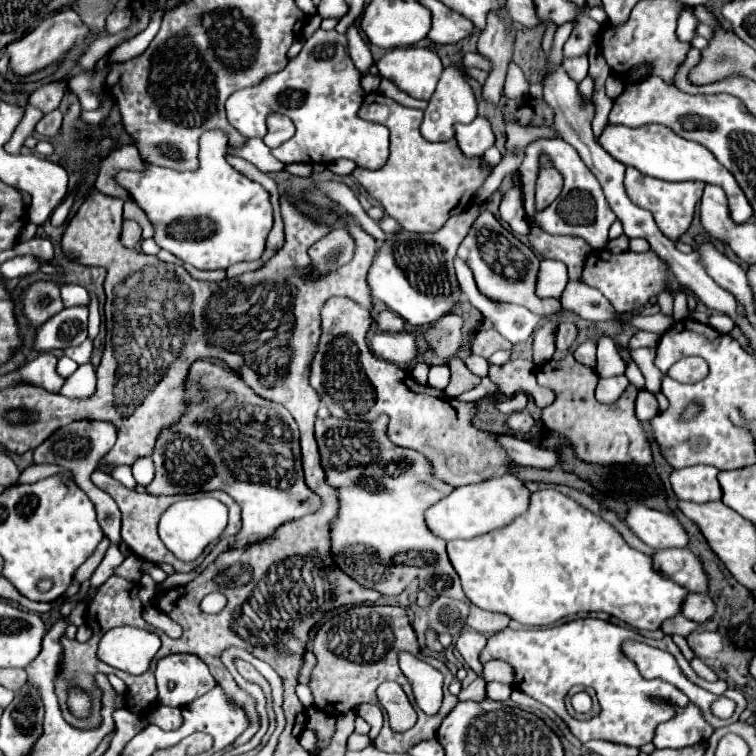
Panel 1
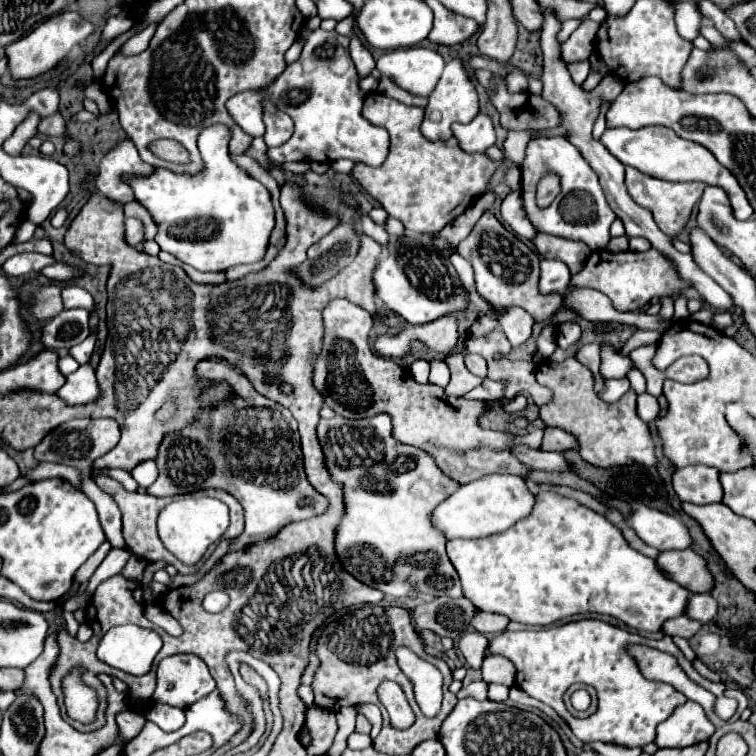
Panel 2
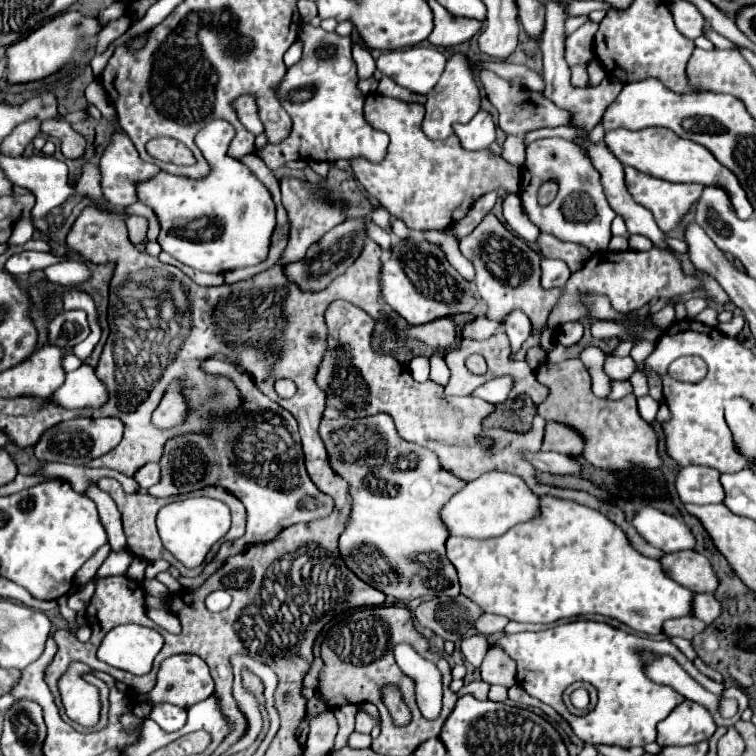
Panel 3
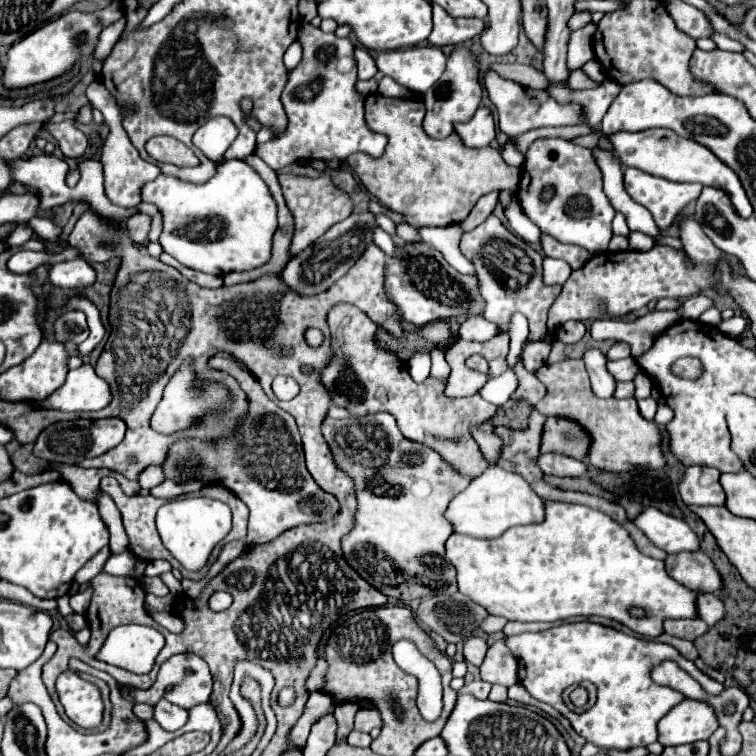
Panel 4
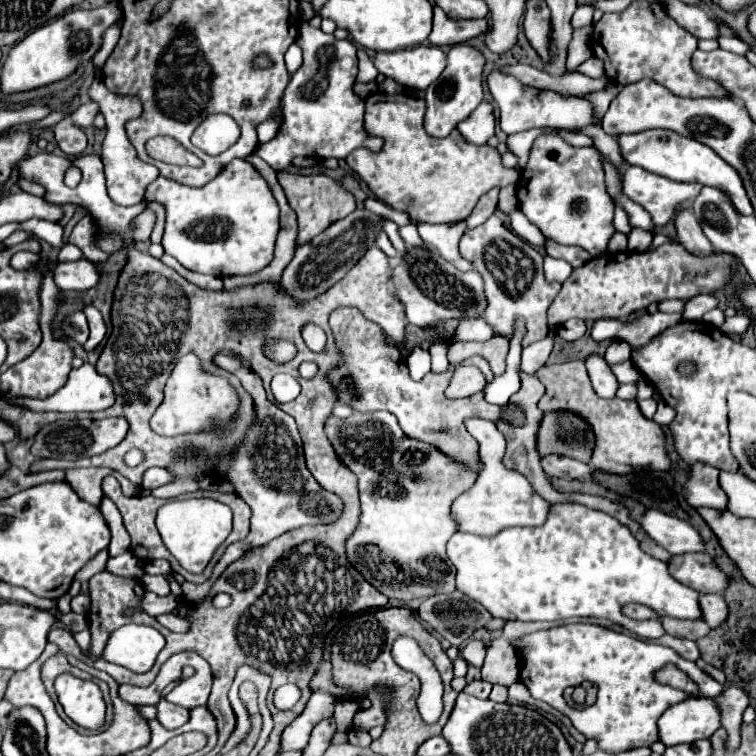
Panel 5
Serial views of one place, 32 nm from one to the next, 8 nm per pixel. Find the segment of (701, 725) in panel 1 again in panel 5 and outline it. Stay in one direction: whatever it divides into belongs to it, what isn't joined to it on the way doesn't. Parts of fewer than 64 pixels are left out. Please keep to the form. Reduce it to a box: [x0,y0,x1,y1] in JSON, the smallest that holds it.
[658,698,720,746]

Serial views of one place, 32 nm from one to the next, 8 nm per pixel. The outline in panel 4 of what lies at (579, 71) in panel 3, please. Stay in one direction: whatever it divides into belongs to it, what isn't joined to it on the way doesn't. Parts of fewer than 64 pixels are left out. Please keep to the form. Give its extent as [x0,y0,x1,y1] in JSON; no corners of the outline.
[568,68,598,90]

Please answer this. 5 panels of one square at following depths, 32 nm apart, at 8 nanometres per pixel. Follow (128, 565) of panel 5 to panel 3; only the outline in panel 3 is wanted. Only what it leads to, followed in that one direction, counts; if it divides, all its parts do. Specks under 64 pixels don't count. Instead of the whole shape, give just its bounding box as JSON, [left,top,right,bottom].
[96,550,132,578]

